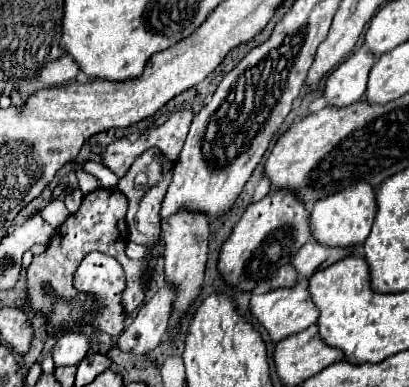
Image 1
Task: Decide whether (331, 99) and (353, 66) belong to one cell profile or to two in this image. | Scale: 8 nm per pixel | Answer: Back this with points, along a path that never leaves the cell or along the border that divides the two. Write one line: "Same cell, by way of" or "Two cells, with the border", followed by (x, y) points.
Same cell, by way of (339, 101), (347, 81)

